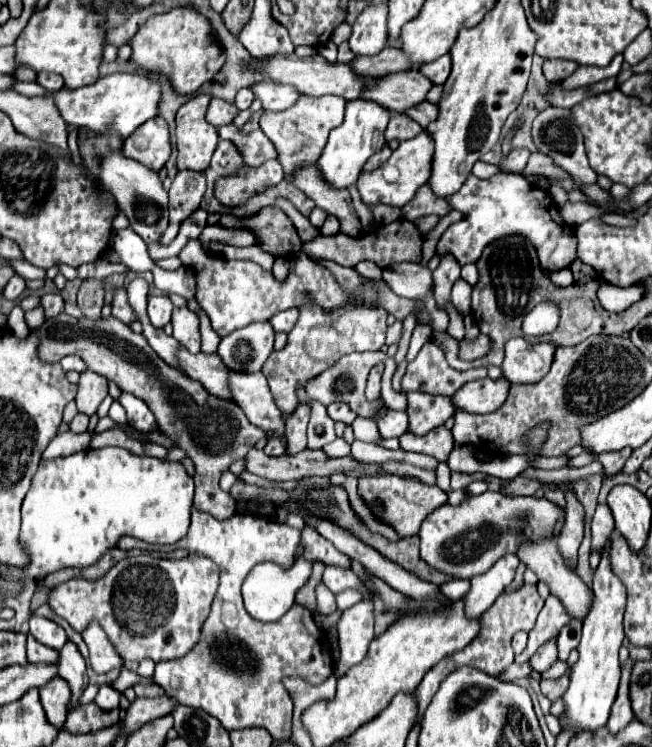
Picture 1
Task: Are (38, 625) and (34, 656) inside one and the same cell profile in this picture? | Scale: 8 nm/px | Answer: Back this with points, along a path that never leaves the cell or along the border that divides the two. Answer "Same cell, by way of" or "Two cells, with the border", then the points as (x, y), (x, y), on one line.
Two cells, with the border (29, 634), (32, 634), (34, 639), (42, 645), (46, 645), (46, 647), (59, 652)

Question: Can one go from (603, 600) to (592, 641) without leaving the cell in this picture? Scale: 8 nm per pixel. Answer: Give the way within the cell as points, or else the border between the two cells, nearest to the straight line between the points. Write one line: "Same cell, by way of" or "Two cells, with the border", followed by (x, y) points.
Same cell, by way of (593, 641)

